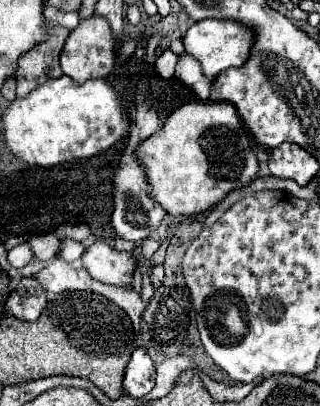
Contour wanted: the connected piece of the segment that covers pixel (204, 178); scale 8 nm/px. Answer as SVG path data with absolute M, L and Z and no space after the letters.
M194 101L176 109L150 139L140 143L138 159L146 167L152 197L176 217L216 207L230 191L246 187L258 173L256 139L230 103Z

